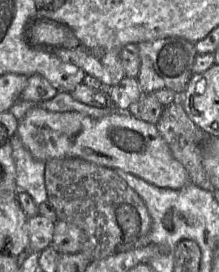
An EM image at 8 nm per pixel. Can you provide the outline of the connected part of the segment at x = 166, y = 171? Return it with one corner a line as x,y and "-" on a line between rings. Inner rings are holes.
35,106
19,120
16,135
34,158
45,162
51,159
80,158
99,166
124,170
163,188
181,189
191,183
185,167
173,156
156,124
140,120
130,112
116,112
95,119
75,111
51,112

